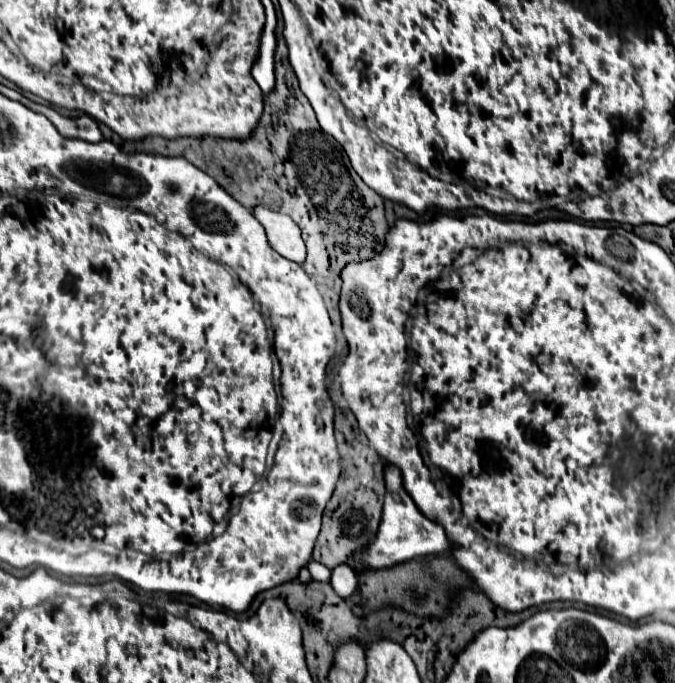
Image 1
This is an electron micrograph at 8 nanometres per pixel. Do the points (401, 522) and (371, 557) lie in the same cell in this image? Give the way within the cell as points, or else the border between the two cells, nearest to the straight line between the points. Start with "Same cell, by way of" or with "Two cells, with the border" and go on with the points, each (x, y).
Same cell, by way of (382, 536)

